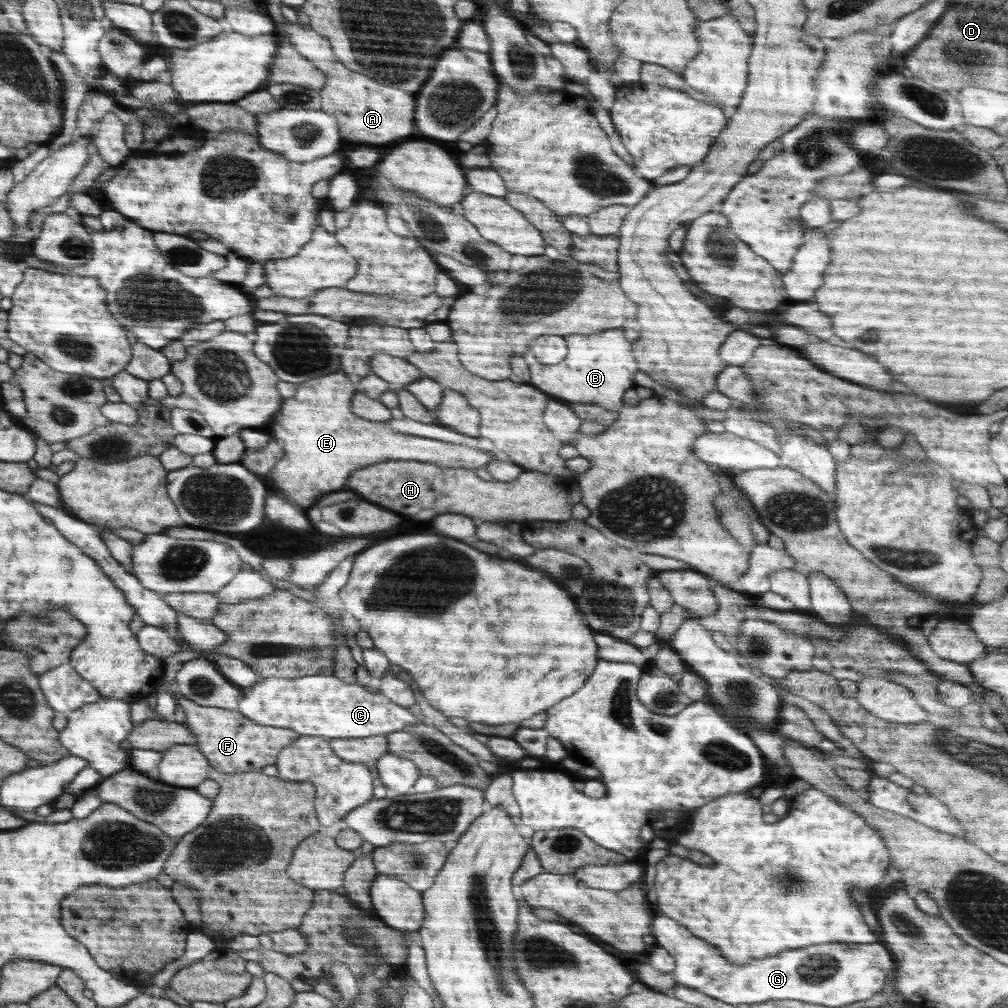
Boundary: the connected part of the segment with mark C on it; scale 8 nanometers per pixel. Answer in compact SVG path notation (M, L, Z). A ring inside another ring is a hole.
M333 673L303 675L296 679L268 678L262 682L257 680L252 688L242 690L236 710L264 726L290 729L299 735L323 737L328 740L385 735L422 723L422 720L410 713L410 709L392 702L382 691L369 692L367 687L361 687L357 682L345 683Z

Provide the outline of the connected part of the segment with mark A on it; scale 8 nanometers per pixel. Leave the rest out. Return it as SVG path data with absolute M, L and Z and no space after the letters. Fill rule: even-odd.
M286 24L284 36L290 40L304 58L308 58L318 70L326 76L325 87L319 91L321 109L331 114L336 119L341 139L352 146L360 144L388 144L402 142L414 126L414 110L416 94L404 92L389 86L386 82L366 78L362 74L356 74L348 70L343 62L340 62L334 51L330 48L330 42L312 32L302 30L298 24Z

